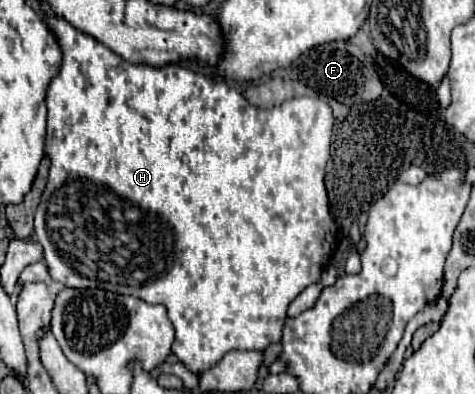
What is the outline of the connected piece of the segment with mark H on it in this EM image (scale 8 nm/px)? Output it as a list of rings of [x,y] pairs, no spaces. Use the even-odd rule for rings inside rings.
[[[53,17],[49,21],[49,29],[57,35],[59,39],[59,45],[61,45],[61,51],[63,51],[63,65],[61,65],[61,71],[59,75],[51,81],[49,85],[49,91],[47,91],[47,153],[51,157],[51,169],[49,169],[49,179],[47,179],[47,187],[43,191],[43,197],[41,197],[41,203],[39,203],[39,209],[35,213],[35,237],[37,241],[43,245],[45,249],[45,261],[47,261],[47,267],[49,267],[49,273],[53,277],[53,281],[59,281],[63,283],[65,287],[77,287],[77,289],[87,289],[87,287],[99,287],[99,289],[105,289],[105,291],[111,291],[111,293],[119,293],[119,295],[133,295],[133,297],[139,297],[147,303],[161,303],[167,307],[169,311],[169,321],[173,323],[175,327],[175,341],[173,341],[173,347],[171,347],[171,353],[191,371],[191,373],[197,373],[201,375],[203,371],[215,367],[223,355],[227,351],[233,351],[233,349],[247,349],[247,351],[263,351],[267,345],[271,343],[277,343],[281,339],[281,329],[283,329],[283,321],[285,321],[285,315],[287,315],[287,307],[289,303],[307,287],[307,285],[313,285],[313,283],[319,283],[321,279],[321,273],[323,269],[327,267],[329,259],[331,259],[331,253],[335,249],[335,241],[331,241],[331,229],[335,225],[335,219],[329,211],[329,197],[327,197],[327,189],[325,189],[325,167],[327,167],[327,161],[331,157],[331,129],[333,129],[333,115],[331,115],[331,107],[321,101],[321,99],[313,99],[313,97],[295,97],[291,101],[285,101],[283,105],[279,107],[273,107],[273,109],[259,109],[255,105],[251,105],[237,89],[229,87],[227,83],[223,81],[213,81],[211,77],[203,77],[199,73],[193,73],[191,69],[185,69],[181,65],[165,65],[163,69],[155,69],[155,67],[149,67],[149,65],[131,65],[127,63],[123,57],[119,57],[117,53],[113,53],[111,49],[107,49],[105,45],[101,45],[99,41],[95,41],[93,37],[89,35],[83,35],[79,33],[73,25],[69,25],[65,19],[59,19],[59,17]]]

